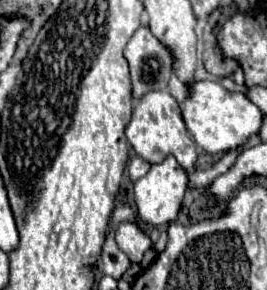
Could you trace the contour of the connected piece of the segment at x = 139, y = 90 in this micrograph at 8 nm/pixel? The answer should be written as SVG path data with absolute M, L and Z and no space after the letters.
M140 27L124 49L124 57L130 67L132 97L140 99L152 89L160 91L172 77L170 51L150 33L148 27Z

